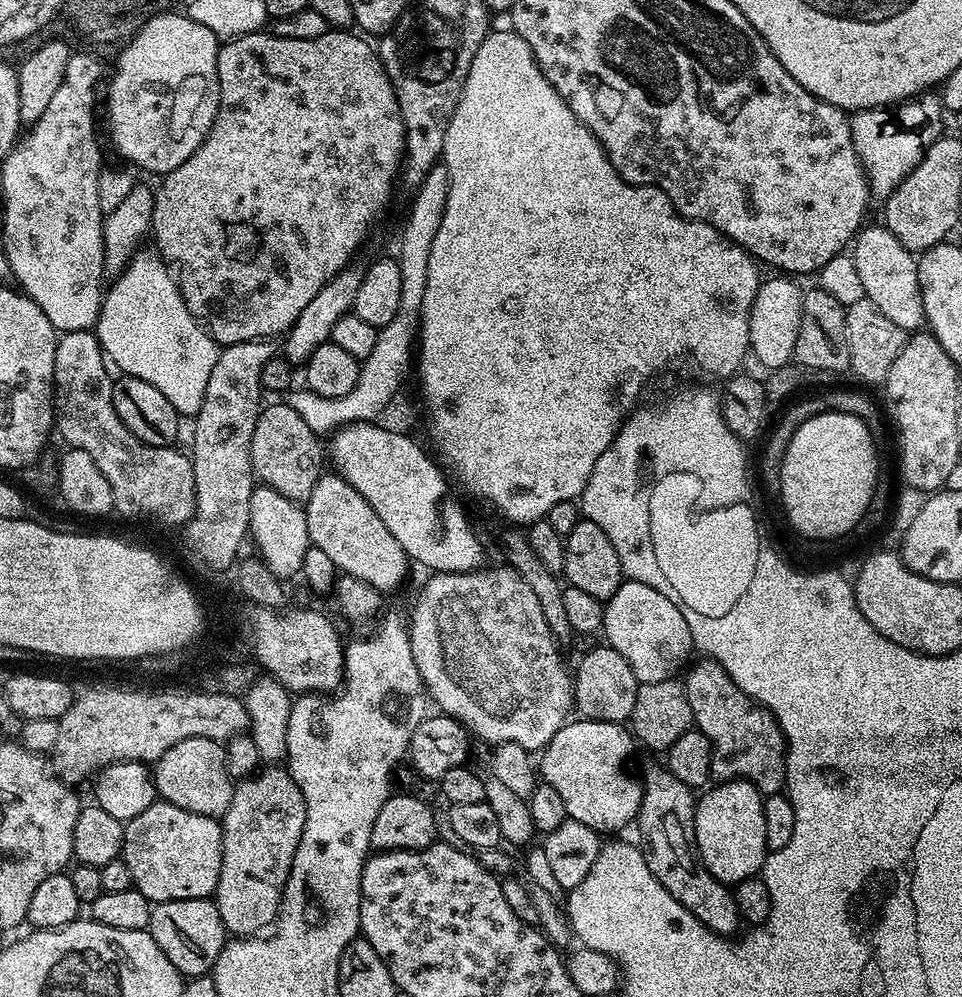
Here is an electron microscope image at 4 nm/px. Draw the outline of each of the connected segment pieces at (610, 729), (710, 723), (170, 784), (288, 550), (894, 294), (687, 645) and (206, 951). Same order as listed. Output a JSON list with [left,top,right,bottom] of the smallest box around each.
[[538,718,644,834],[682,658,786,796],[154,738,234,818],[248,486,310,578],[850,227,925,334],[602,580,695,685],[148,899,226,978]]

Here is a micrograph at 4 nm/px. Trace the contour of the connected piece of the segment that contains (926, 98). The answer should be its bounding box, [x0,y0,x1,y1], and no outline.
[851,90,945,198]

